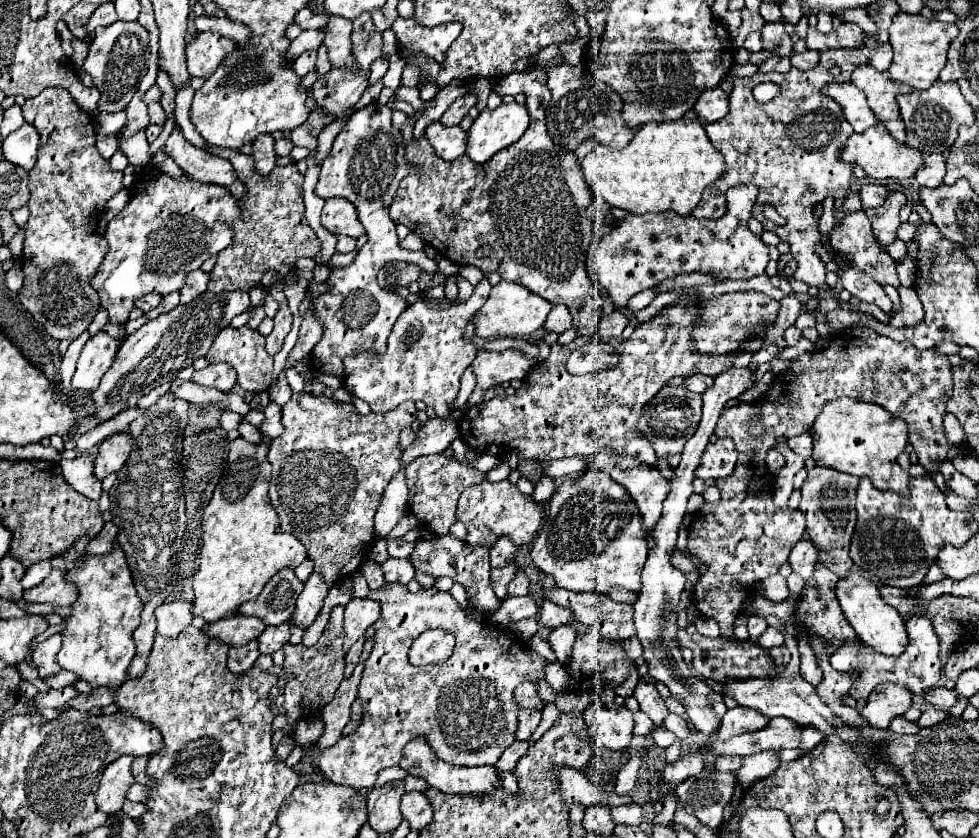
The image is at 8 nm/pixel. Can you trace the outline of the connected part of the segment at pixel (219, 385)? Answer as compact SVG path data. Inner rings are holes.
M210 363L200 371L194 371L190 381L204 385L204 387L216 387L220 391L230 391L236 383L236 373L230 363Z

